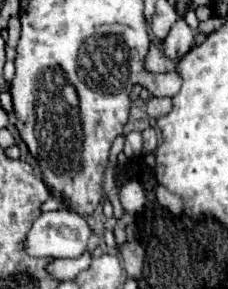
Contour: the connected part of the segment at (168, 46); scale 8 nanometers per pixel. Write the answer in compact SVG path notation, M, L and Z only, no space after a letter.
M178 19L176 25L170 29L168 37L162 41L162 51L168 59L180 61L190 47L194 45L194 31L186 25L184 19Z

